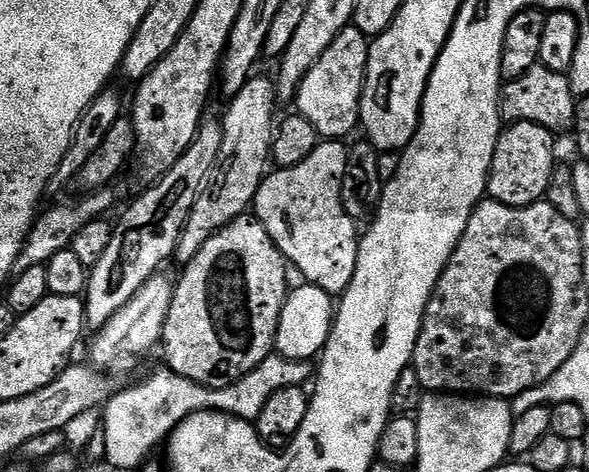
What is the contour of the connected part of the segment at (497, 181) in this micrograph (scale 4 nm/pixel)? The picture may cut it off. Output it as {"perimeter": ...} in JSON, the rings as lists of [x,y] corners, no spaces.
{"perimeter":[[[514,122],[506,125],[497,137],[493,163],[489,169],[488,197],[508,206],[529,206],[532,202],[542,201],[555,167],[553,138],[554,135],[539,124]]]}

